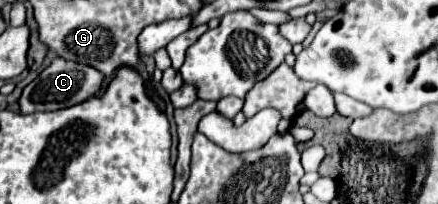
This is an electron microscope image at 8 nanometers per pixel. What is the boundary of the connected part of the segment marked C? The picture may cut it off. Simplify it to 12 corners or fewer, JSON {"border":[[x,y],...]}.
{"border":[[55,58],[19,98],[23,114],[95,96],[103,74]]}

